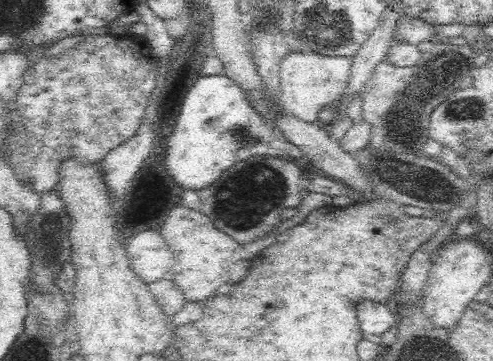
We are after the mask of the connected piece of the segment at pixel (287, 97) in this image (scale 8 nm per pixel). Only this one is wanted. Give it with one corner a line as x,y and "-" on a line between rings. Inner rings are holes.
314,51
290,52
280,64
280,104
284,112
313,123
323,108
332,108
345,90
350,72
351,56
325,56

